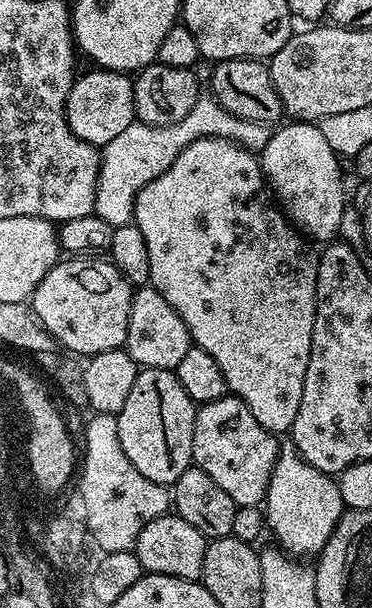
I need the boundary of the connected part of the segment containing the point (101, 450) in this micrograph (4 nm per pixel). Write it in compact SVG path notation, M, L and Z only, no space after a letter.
M99 412L91 417L86 424L86 452L82 454L78 476L87 533L101 553L131 551L140 530L169 511L172 496L165 485L154 483L140 474L140 470L128 460L118 441L117 415Z

